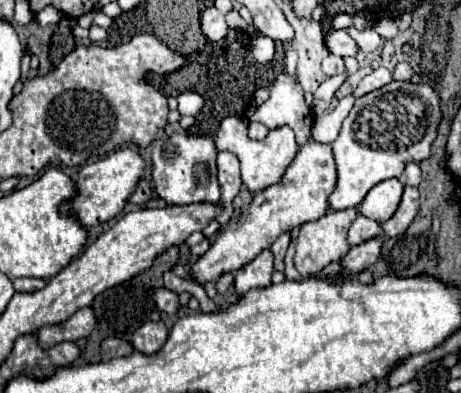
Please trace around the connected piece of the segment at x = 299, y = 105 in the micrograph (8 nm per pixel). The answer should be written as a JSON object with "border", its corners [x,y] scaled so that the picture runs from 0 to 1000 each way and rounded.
{"border":[[[610,186],[588,216],[588,247],[553,277],[540,308],[562,308],[584,328],[627,318],[644,344],[644,364],[657,369],[670,359],[679,293],[657,252],[657,237],[640,221],[640,196]]]}

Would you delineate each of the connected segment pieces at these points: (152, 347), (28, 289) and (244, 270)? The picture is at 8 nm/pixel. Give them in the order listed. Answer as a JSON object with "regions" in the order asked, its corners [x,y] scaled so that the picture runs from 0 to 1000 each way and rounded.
{"regions":[[[[319,817],[315,827],[306,827],[284,863],[284,878],[293,893],[315,898],[315,903],[332,903],[341,893],[349,893],[354,873],[362,868],[362,832],[354,817]]],[[[50,705],[50,710],[28,710],[28,730],[41,746],[72,746],[98,730],[93,710],[67,710],[67,705]]],[[[575,634],[549,664],[540,664],[531,679],[523,679],[510,695],[514,756],[527,756],[544,735],[584,730],[588,725],[588,695],[592,695],[592,644],[584,634]]]]}

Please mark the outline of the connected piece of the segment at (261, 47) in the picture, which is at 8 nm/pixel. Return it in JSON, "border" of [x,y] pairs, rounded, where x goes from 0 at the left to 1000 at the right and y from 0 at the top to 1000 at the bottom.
{"border":[[[557,94],[557,99],[549,99],[549,109],[544,109],[544,140],[553,145],[553,155],[562,165],[588,160],[588,150],[597,140],[592,99],[584,99],[584,94]]]}

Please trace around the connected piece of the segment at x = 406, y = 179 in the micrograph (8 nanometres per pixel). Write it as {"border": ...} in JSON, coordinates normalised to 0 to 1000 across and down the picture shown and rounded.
{"border":[[[887,415],[887,425],[879,425],[879,435],[874,435],[874,445],[866,455],[870,455],[874,471],[905,476],[913,466],[913,430],[909,430],[909,420],[905,415]]]}

